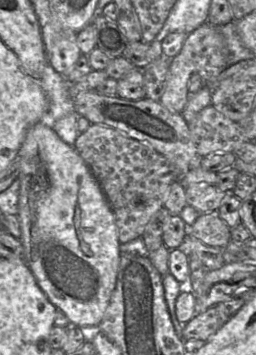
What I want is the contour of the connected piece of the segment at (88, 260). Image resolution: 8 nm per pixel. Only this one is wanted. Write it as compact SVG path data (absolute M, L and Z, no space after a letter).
M38 122L27 131L18 151L20 159L19 219L24 260L48 300L70 320L71 326L96 327L104 317L116 288L120 242L113 210L97 178L74 146L65 143L49 125Z

